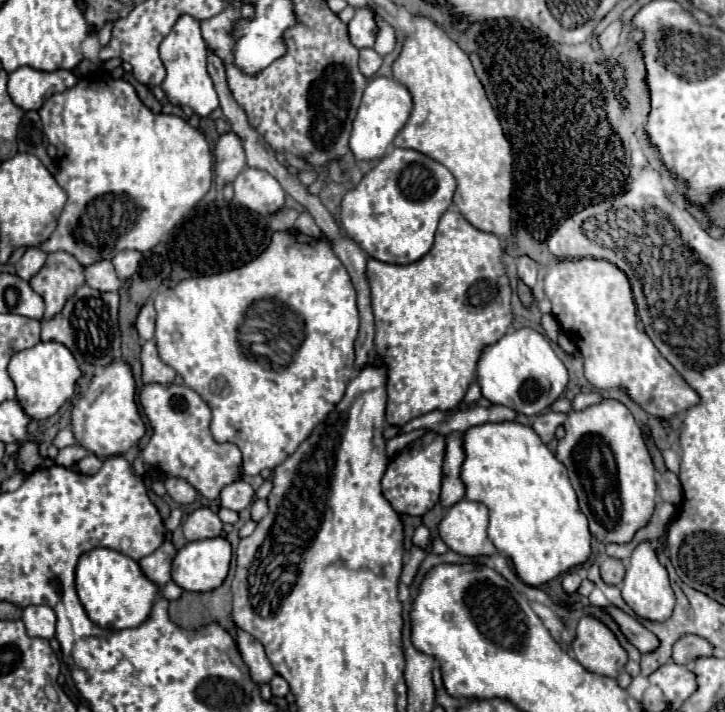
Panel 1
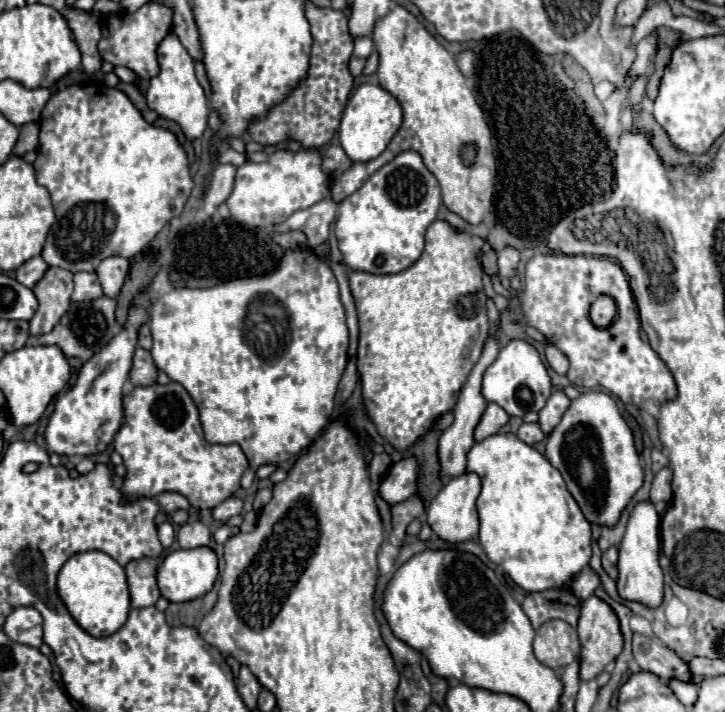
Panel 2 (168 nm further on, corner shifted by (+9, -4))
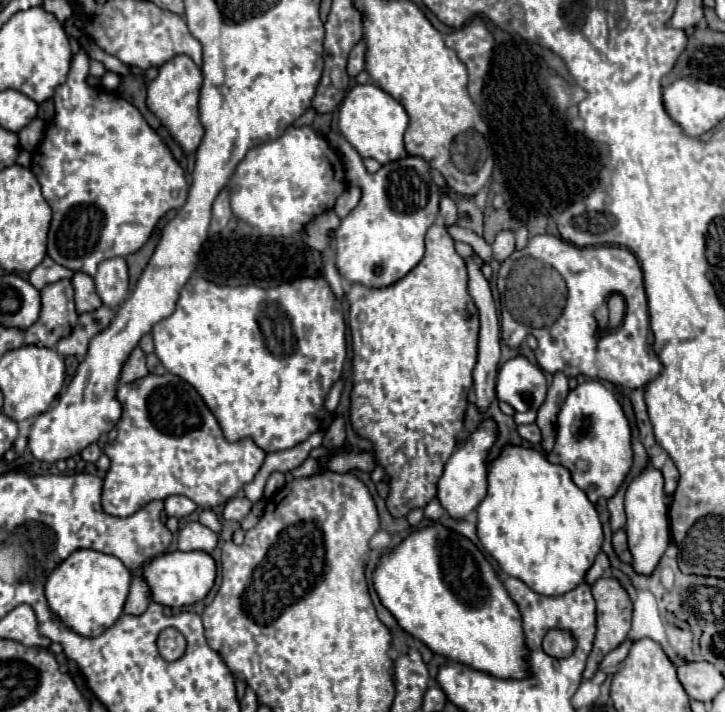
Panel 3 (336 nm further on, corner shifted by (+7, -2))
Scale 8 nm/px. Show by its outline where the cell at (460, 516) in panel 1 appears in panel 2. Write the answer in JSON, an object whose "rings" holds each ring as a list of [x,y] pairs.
{"rings":[[[464,472],[456,478],[450,478],[440,494],[430,502],[428,506],[428,524],[432,530],[446,542],[464,542],[464,540],[476,540],[478,538],[478,512],[476,512],[476,500],[480,494],[482,482],[474,472]]]}

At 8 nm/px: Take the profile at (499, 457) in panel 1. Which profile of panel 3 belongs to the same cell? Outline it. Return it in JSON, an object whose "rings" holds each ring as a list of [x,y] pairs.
{"rings":[[[508,444],[502,448],[502,452],[488,464],[488,494],[486,498],[478,504],[476,508],[476,526],[478,526],[478,538],[480,538],[480,544],[486,548],[486,552],[500,564],[500,568],[508,574],[508,576],[514,576],[518,580],[522,580],[528,588],[532,588],[534,592],[538,594],[544,594],[544,596],[560,596],[560,594],[566,594],[568,590],[576,588],[578,584],[584,582],[584,574],[588,572],[588,568],[592,566],[596,554],[600,552],[602,548],[602,524],[600,524],[600,518],[598,518],[598,512],[594,508],[594,504],[586,498],[586,494],[572,482],[570,478],[570,472],[560,466],[560,464],[552,464],[548,462],[538,450],[534,448],[524,448],[524,446],[514,446],[514,444]]]}

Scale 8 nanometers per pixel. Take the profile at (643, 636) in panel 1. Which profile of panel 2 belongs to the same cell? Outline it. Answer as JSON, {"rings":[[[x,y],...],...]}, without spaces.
{"rings":[[[634,634],[632,654],[634,654],[634,660],[638,662],[638,666],[642,670],[654,672],[664,682],[678,680],[678,682],[692,682],[696,686],[700,686],[704,682],[704,676],[694,674],[690,670],[688,662],[684,658],[680,658],[674,650],[670,650],[666,646],[660,646],[660,644],[648,640],[646,636],[636,636]]]}

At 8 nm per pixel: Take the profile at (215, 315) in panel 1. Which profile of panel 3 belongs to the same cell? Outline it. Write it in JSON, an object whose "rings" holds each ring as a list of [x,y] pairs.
{"rings":[[[192,276],[186,286],[180,290],[180,298],[176,302],[176,310],[172,312],[172,316],[168,316],[166,320],[158,322],[152,328],[152,336],[154,336],[154,352],[160,358],[162,366],[170,372],[180,376],[182,380],[190,382],[198,394],[202,396],[202,400],[206,402],[206,406],[210,408],[210,412],[216,416],[224,438],[228,442],[236,442],[242,438],[252,438],[254,444],[258,448],[262,448],[264,452],[276,452],[276,450],[288,450],[294,448],[298,444],[302,444],[304,440],[308,440],[310,434],[314,434],[324,418],[326,418],[326,408],[324,408],[324,400],[326,394],[330,392],[332,384],[340,378],[342,374],[342,366],[346,360],[346,322],[344,322],[344,310],[342,310],[342,302],[334,296],[330,284],[320,276],[320,278],[298,278],[294,282],[286,282],[274,288],[258,288],[258,286],[218,286],[214,282],[206,282],[200,276]]]}

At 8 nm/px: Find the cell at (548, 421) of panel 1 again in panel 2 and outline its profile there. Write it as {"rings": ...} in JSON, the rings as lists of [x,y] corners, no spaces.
{"rings":[[[522,424],[522,426],[518,428],[518,438],[520,438],[522,442],[534,446],[534,444],[542,442],[546,436],[544,436],[544,432],[540,430],[538,424]]]}

